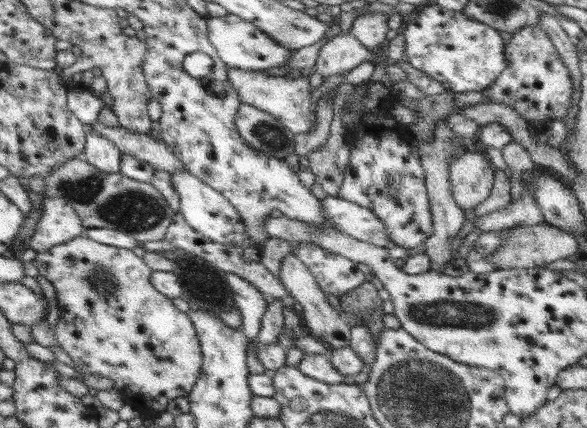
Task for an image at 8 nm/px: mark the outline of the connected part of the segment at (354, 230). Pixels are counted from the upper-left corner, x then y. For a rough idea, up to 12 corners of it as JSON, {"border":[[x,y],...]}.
{"border":[[340,196],[323,199],[340,231],[378,247],[396,242],[373,209]]}

